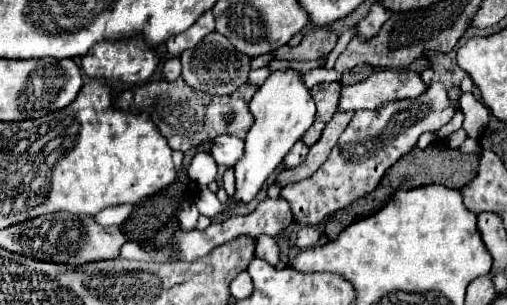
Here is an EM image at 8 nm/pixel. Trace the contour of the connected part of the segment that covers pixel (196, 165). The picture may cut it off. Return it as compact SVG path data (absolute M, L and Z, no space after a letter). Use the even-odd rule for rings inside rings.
M199 152L191 160L191 166L187 168L187 172L189 172L189 178L191 180L195 180L199 184L209 184L217 176L217 164L215 164L215 160L213 160L211 154Z

